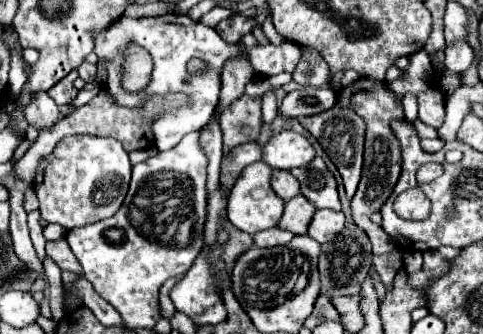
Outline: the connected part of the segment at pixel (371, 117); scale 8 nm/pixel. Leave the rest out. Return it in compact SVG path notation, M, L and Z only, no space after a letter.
M369 79L369 85L373 85L373 91L357 91L351 95L349 99L349 107L355 109L357 115L361 115L367 123L367 135L365 135L365 163L363 163L363 177L361 177L361 183L357 187L357 193L355 197L351 199L351 215L353 215L353 221L359 229L363 229L373 245L373 253L389 253L393 249L397 249L395 243L391 243L391 237L385 235L385 231L371 223L371 215L375 211L379 211L383 207L383 203L389 199L389 195L393 193L393 187L399 179L399 173L401 173L401 151L399 151L399 141L395 139L389 123L391 119L397 119L397 117L403 117L403 109L401 109L401 103L395 101L393 93L387 89L385 83L379 83L379 81L373 81Z

